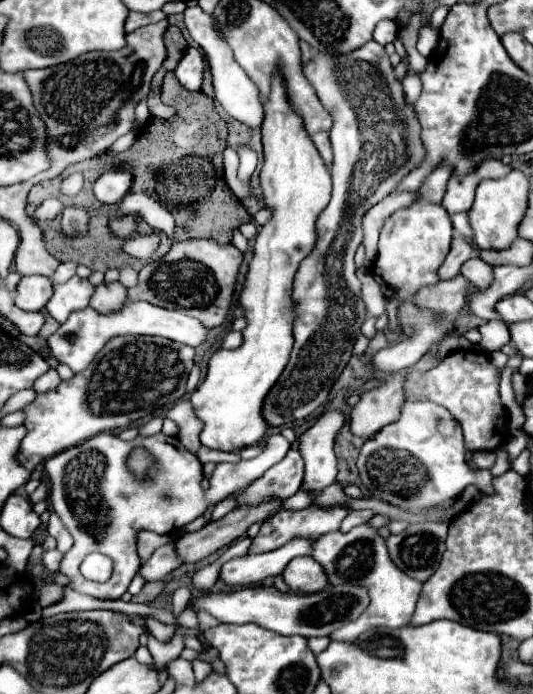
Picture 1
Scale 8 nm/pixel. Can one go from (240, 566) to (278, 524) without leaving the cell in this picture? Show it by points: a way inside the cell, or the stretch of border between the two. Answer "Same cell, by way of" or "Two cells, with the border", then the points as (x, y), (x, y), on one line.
Two cells, with the border (248, 554), (258, 555), (279, 550), (279, 547), (286, 546), (287, 543), (292, 542), (296, 538), (305, 538), (311, 541)

